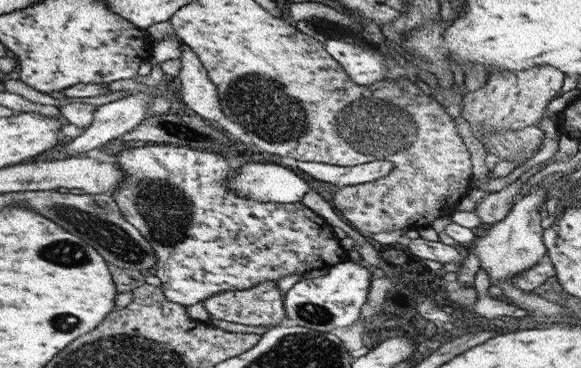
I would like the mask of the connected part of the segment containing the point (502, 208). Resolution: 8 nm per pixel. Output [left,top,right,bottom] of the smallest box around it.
[473,179,521,225]

